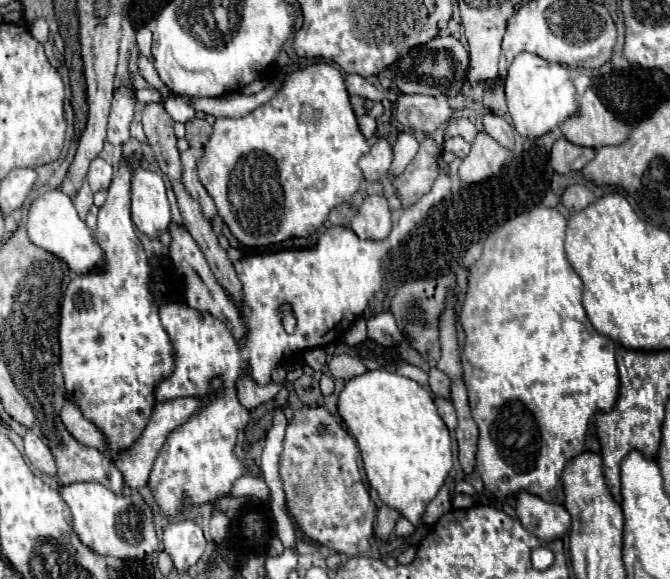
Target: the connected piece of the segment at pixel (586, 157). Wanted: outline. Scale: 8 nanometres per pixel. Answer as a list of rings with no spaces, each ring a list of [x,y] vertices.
[[[560,138],[554,142],[552,152],[550,152],[550,164],[558,174],[568,174],[568,172],[578,172],[582,170],[592,158],[594,158],[592,148],[582,148],[576,144],[570,144],[566,138]]]

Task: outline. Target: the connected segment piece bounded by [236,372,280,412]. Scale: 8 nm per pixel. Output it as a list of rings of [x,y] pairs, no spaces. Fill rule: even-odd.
[[[242,372],[238,382],[236,382],[236,394],[238,394],[238,400],[240,404],[246,408],[246,410],[256,410],[260,404],[272,400],[276,396],[276,392],[280,390],[280,384],[266,384],[266,386],[260,386],[256,384],[248,372]]]

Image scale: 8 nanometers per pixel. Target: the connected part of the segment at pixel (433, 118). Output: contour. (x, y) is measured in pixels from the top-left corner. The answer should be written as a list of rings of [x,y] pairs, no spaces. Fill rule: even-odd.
[[[398,94],[396,96],[396,118],[404,128],[422,134],[434,134],[440,126],[446,124],[450,118],[452,108],[446,104],[444,96],[410,96]]]

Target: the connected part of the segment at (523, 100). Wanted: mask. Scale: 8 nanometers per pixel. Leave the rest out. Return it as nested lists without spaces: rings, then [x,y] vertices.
[[[528,52],[520,54],[512,62],[504,88],[506,88],[508,110],[518,134],[534,140],[552,132],[566,118],[578,114],[578,100],[572,76],[574,76],[572,70],[568,70],[566,66],[546,62],[540,56]]]

